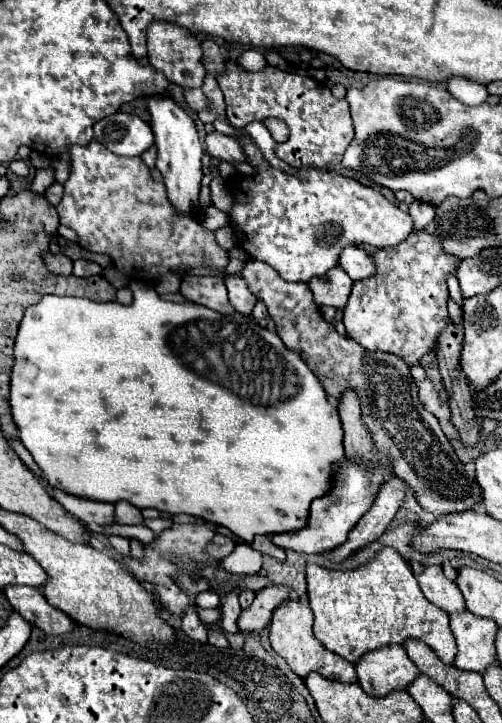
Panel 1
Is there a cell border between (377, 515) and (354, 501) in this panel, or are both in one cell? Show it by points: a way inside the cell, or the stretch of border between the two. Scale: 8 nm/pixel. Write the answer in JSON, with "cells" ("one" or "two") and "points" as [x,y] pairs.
{"cells":"two","points":[[326,554],[342,546],[352,528],[370,510],[380,488],[385,484]]}

